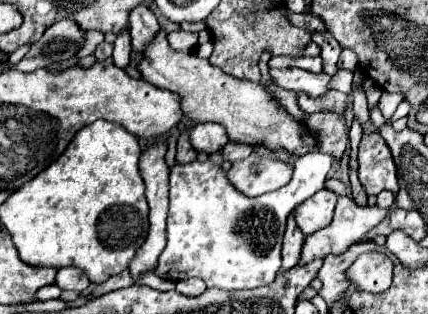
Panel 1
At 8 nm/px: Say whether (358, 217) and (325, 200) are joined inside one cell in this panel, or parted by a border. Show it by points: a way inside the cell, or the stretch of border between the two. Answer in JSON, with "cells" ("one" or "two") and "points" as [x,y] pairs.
{"cells":"two","points":[[306,237],[330,224],[334,216],[338,196]]}

